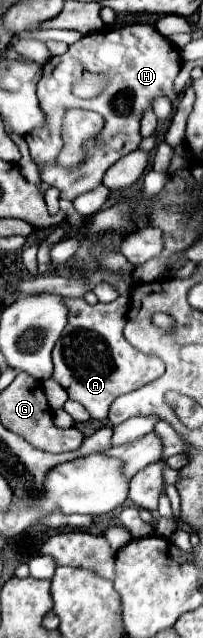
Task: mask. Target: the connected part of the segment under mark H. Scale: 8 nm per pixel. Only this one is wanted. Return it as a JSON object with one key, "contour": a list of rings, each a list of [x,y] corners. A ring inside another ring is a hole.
{"contour":[[[141,23],[89,33],[81,41],[69,45],[67,53],[51,57],[43,65],[43,77],[37,83],[37,97],[45,113],[45,127],[33,129],[33,133],[25,135],[31,157],[37,163],[45,165],[45,169],[41,171],[41,179],[57,187],[61,191],[61,199],[67,199],[67,201],[73,201],[77,195],[99,187],[107,169],[115,161],[119,161],[121,157],[125,157],[127,153],[139,147],[141,143],[139,123],[143,115],[153,107],[153,101],[157,97],[167,97],[169,101],[177,97],[173,81],[177,73],[181,71],[181,65],[183,65],[181,51],[173,47],[159,31],[155,31],[155,27],[141,25]],[[85,69],[91,73],[105,73],[109,77],[107,87],[97,97],[91,97],[91,99],[81,99],[71,93],[71,85],[77,79],[81,79],[81,73]],[[67,107],[89,109],[105,117],[105,127],[99,135],[101,145],[97,147],[95,141],[87,143],[89,159],[79,169],[63,169],[55,165],[55,157],[59,155],[59,149],[63,147],[59,129],[63,121],[63,111]]]}

